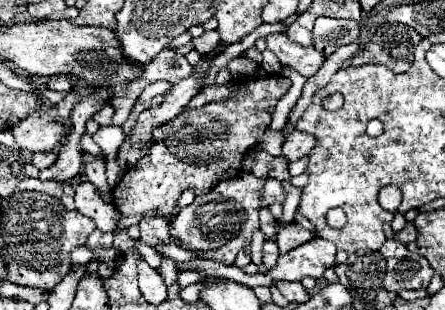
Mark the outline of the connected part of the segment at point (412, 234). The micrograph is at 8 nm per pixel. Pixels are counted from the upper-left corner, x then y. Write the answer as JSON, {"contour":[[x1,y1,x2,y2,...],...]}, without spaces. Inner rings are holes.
{"contour":[[408,222,406,228,394,236,394,240,400,240,400,242,404,242,404,244,410,244,410,242,416,240,416,236,418,236,418,230,416,230,414,222]]}

